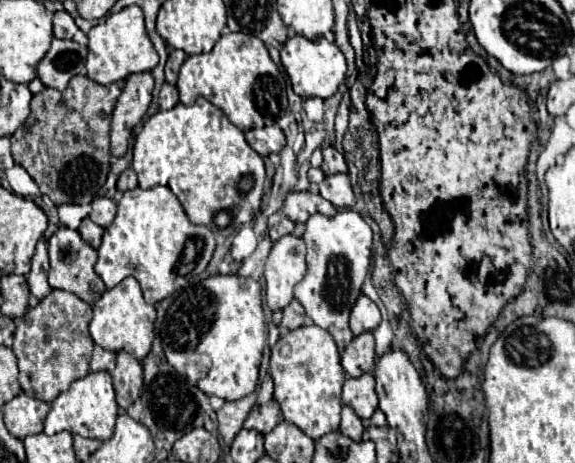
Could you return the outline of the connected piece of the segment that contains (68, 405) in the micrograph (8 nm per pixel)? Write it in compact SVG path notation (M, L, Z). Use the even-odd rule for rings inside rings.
M91 371L87 377L73 381L69 389L63 391L51 403L49 415L45 419L45 433L55 435L61 431L71 431L81 437L93 437L99 441L107 441L113 435L117 415L119 415L119 405L115 403L111 375L107 371L97 371L97 373Z

